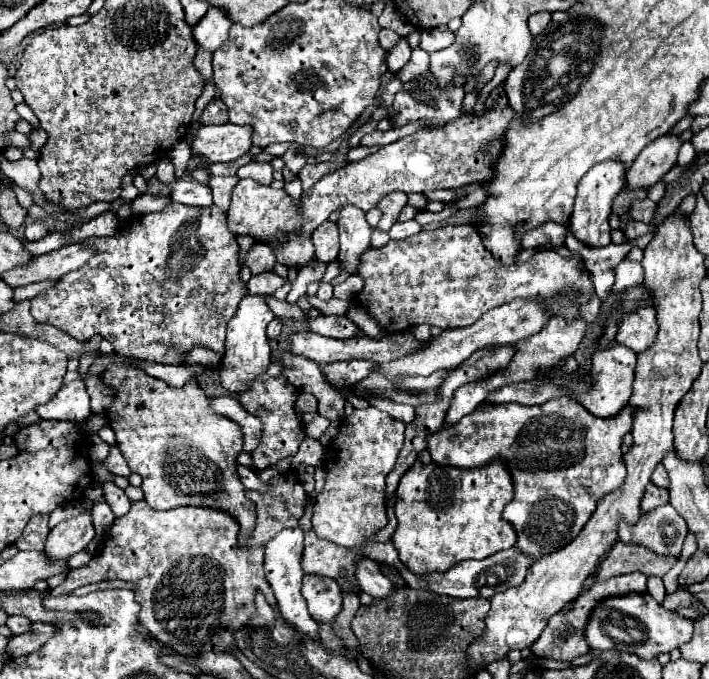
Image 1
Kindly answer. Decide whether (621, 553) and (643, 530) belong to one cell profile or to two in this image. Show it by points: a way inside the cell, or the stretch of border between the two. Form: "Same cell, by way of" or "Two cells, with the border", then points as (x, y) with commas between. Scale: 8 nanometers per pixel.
Two cells, with the border (619, 540), (625, 541), (627, 542), (627, 544), (641, 545), (643, 546), (643, 548), (651, 549), (651, 552), (659, 553), (659, 556), (679, 557)

